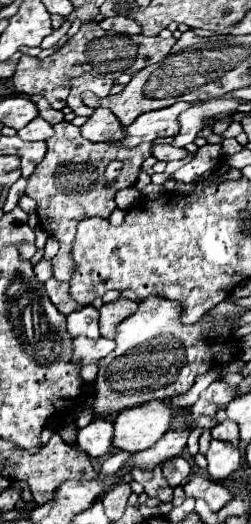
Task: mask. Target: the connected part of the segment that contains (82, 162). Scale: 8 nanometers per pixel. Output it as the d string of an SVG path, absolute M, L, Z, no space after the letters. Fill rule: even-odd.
M68 121L54 125L54 135L46 143L48 143L46 157L28 177L26 195L38 203L38 219L40 219L42 229L48 235L56 237L60 243L60 251L56 253L56 257L52 257L54 279L68 282L74 271L70 249L72 249L72 239L76 235L76 225L86 217L108 217L116 209L114 193L118 189L132 187L136 183L144 159L150 157L152 145L142 143L134 149L120 149L120 147L110 147L108 143L90 143L88 139L80 135L80 127L74 127ZM112 159L120 159L124 167L118 175L118 181L106 189L104 167Z

